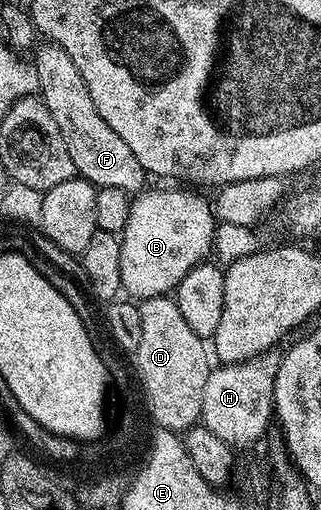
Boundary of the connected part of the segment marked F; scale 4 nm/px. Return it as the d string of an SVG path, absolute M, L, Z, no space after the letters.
M53 42L35 47L34 60L32 67L36 73L37 89L40 97L46 106L50 109L50 114L54 117L55 124L62 134L62 140L65 141L66 149L69 150L70 160L74 161L74 166L79 177L84 177L88 182L97 188L114 187L126 191L129 194L139 193L145 187L145 180L148 180L147 173L135 159L134 152L131 151L125 143L122 136L119 136L106 120L98 113L98 108L91 99L90 90L86 88L86 82L82 80L81 73L74 65L74 60L68 52Z

